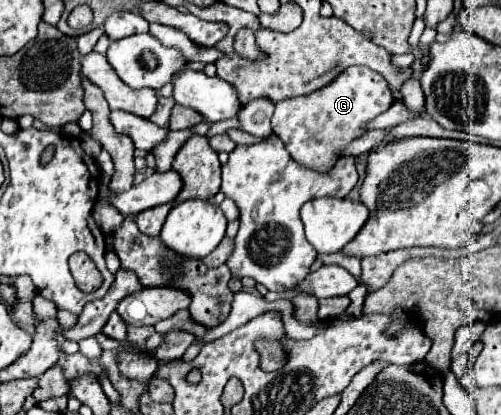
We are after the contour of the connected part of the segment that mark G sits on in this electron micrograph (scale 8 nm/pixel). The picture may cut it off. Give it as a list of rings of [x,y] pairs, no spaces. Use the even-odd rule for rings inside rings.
[[[348,67],[330,85],[306,97],[286,99],[274,107],[272,131],[278,135],[290,157],[314,171],[330,171],[338,151],[364,133],[364,125],[392,105],[388,83],[368,67]]]

